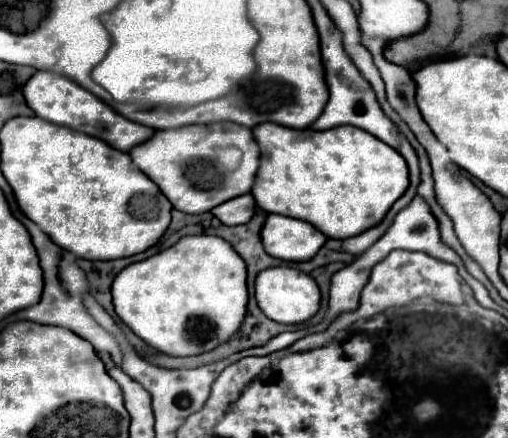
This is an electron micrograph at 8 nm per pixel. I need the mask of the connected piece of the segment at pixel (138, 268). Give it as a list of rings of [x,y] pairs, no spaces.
[[[184,236],[174,246],[148,260],[126,266],[112,284],[112,298],[118,318],[148,346],[168,356],[198,356],[228,342],[246,318],[248,286],[246,262],[230,242],[218,236]]]

